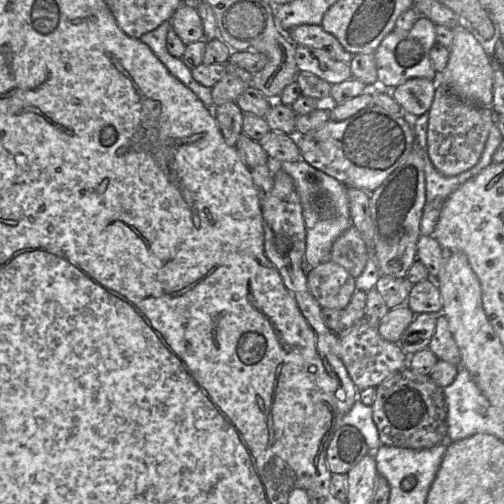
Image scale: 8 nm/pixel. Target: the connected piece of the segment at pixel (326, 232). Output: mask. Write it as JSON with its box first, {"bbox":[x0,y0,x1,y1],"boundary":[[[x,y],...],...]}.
{"bbox":[271,159,352,267],"boundary":[[[302,159],[271,164],[276,164],[278,168],[284,170],[294,180],[297,187],[306,227],[305,260],[308,267],[315,267],[329,261],[334,241],[352,226],[347,186]]]}

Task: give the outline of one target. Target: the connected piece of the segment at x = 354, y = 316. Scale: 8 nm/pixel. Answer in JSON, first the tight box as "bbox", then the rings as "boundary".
{"bbox":[322,289,366,335],"boundary":[[[356,289],[350,302],[343,309],[322,308],[325,325],[336,335],[341,335],[356,325],[365,314],[366,292]]]}

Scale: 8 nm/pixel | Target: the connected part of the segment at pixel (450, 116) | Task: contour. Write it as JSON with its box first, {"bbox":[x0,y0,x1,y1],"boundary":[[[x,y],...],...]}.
{"bbox":[427,84,495,177],"boundary":[[[438,84],[428,116],[427,154],[435,169],[450,177],[475,166],[484,150],[490,128],[495,124],[492,108],[466,102],[444,85]]]}

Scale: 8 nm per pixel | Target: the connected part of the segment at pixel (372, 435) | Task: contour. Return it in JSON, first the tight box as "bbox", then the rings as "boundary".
{"bbox":[338,399,382,452],"boundary":[[[359,399],[355,401],[350,411],[338,421],[338,427],[344,425],[355,426],[361,432],[370,452],[375,452],[382,445],[373,421],[372,407],[363,404]]]}

